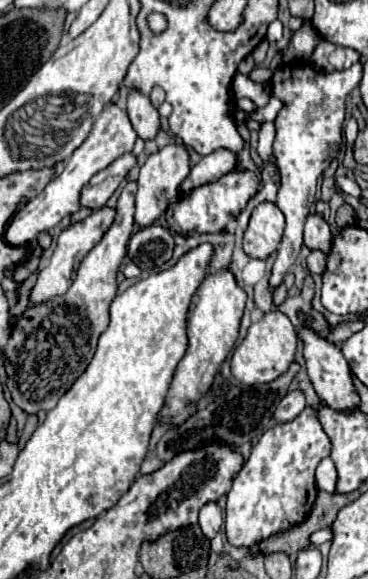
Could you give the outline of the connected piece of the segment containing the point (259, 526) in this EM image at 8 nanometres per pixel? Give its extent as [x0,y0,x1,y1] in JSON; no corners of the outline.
[228,407,332,547]

